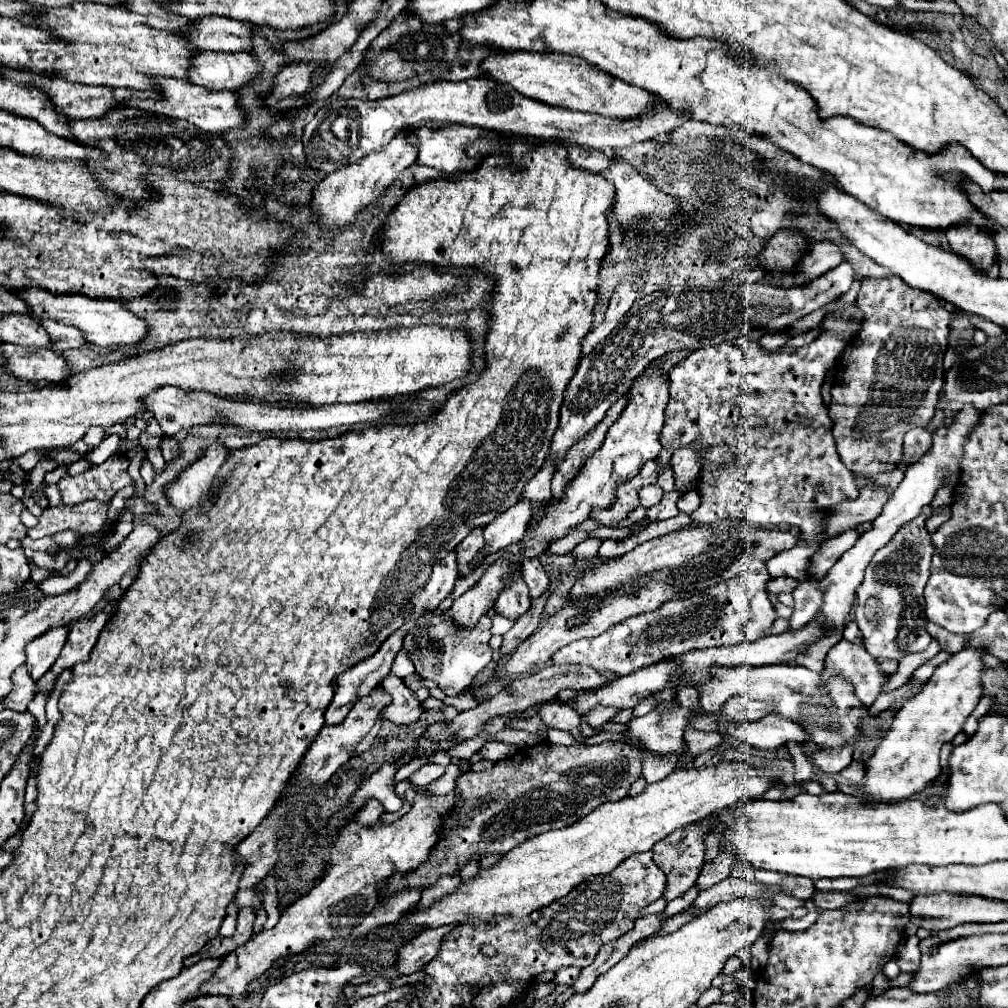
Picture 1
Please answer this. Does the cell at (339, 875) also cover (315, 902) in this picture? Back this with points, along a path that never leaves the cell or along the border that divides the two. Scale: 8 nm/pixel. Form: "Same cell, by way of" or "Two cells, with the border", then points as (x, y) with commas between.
Same cell, by way of (327, 887)

